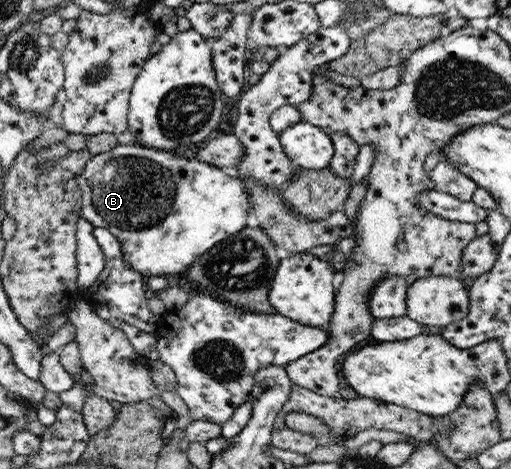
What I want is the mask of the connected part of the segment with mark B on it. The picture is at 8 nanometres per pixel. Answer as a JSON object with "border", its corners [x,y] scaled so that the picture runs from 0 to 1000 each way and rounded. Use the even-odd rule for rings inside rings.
{"border":[[[272,307],[233,309],[213,324],[184,330],[149,375],[160,409],[160,465],[176,471],[186,486],[213,490],[239,522],[243,557],[278,588],[321,591],[358,580],[434,510],[483,484],[489,433],[481,390],[470,377],[458,377],[458,367],[450,369],[427,352],[344,337],[344,328],[339,333]]]}

